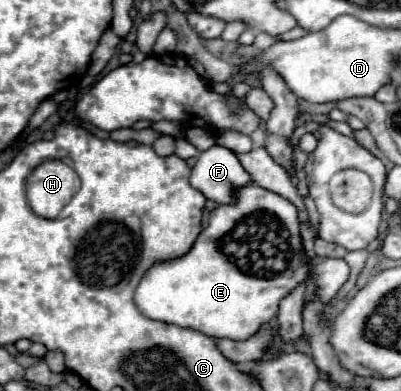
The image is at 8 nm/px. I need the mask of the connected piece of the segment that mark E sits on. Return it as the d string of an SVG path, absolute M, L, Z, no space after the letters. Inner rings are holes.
M254 183L234 189L232 197L234 203L216 205L210 211L208 227L202 229L188 253L176 259L158 261L144 273L134 301L146 317L188 327L208 337L246 339L278 313L278 303L286 293L308 279L308 261L302 247L296 207L278 193Z

